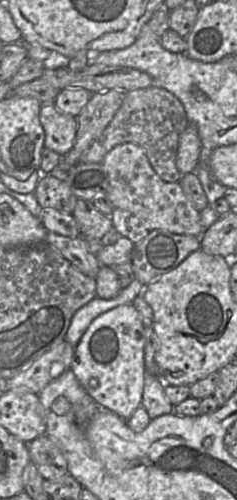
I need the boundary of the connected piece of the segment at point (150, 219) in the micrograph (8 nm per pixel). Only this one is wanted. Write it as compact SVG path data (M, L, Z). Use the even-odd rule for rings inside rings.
M122 143L112 148L101 163L108 175L106 196L112 203L111 219L117 232L134 244L152 230L200 237L205 230L198 211L184 193L179 182L165 182L152 168L143 148Z

